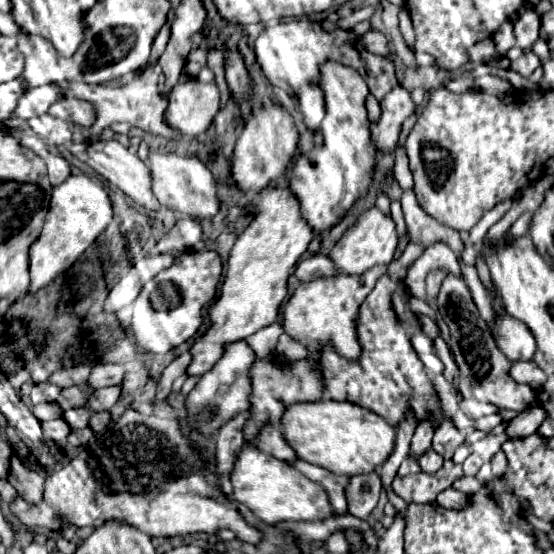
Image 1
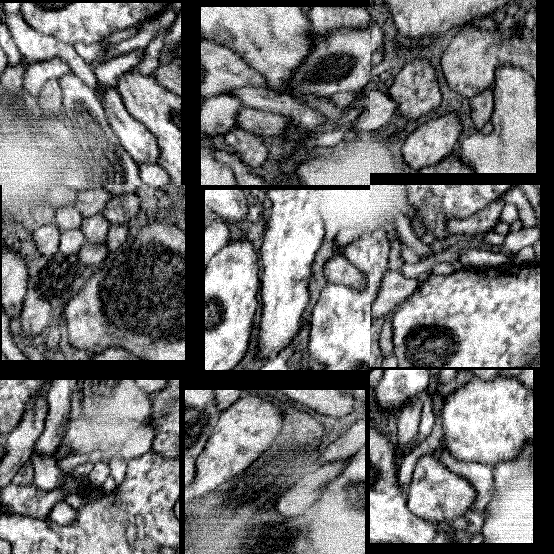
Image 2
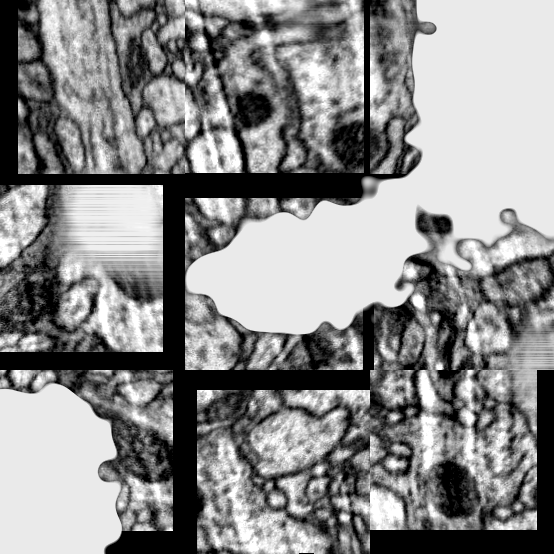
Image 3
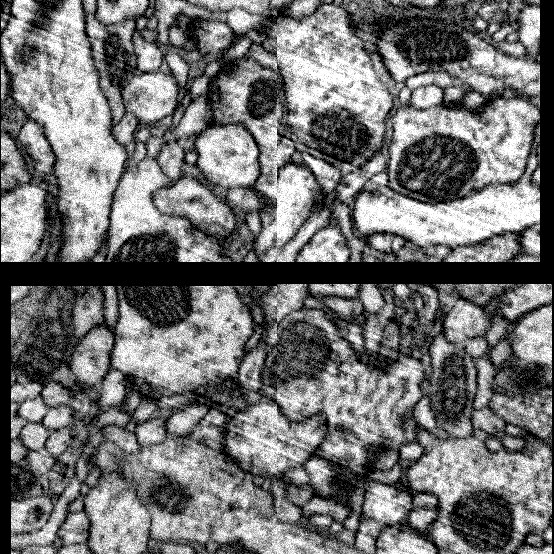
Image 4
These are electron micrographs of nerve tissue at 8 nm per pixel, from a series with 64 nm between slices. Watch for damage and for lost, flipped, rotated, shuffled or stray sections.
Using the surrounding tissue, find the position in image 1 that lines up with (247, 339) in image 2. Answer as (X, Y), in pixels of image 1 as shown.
(208, 318)

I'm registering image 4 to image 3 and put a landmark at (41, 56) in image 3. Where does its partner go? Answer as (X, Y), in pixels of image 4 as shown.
(10, 59)

